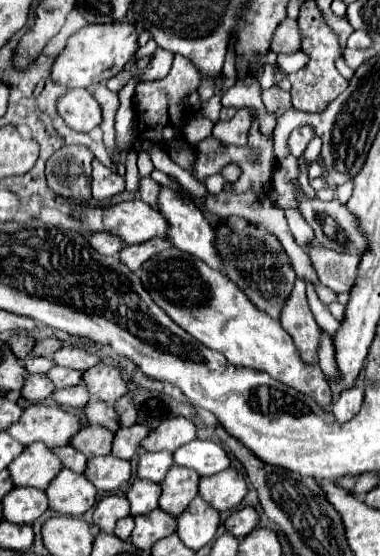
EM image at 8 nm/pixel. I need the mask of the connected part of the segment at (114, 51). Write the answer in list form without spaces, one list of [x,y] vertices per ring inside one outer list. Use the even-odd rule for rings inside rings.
[[[110,23],[110,25],[86,25],[72,33],[66,47],[58,53],[52,65],[52,81],[68,89],[90,87],[100,81],[108,81],[112,75],[120,73],[124,65],[134,57],[138,49],[138,31],[130,23]]]

